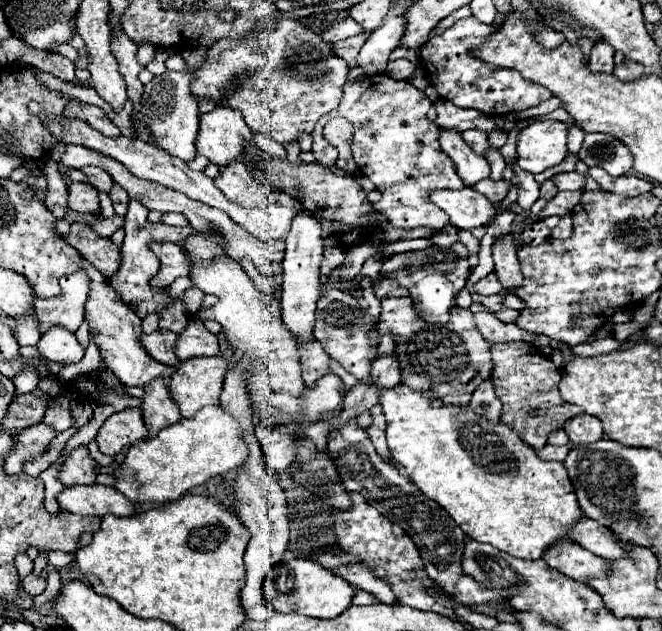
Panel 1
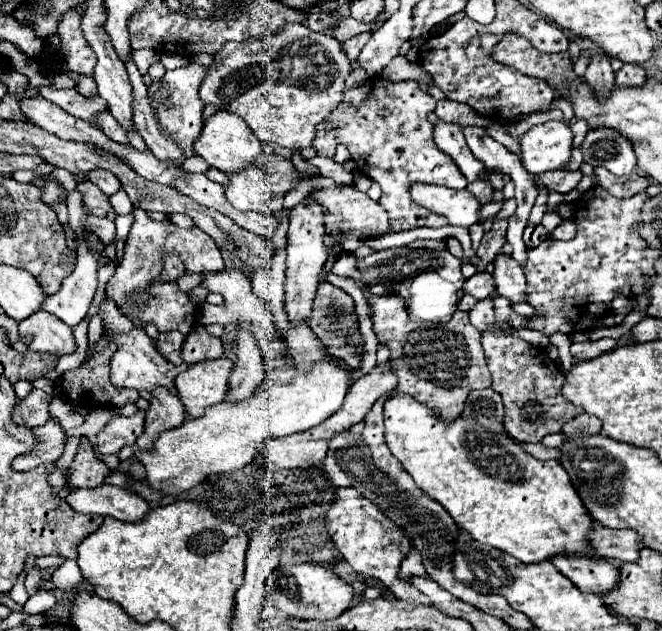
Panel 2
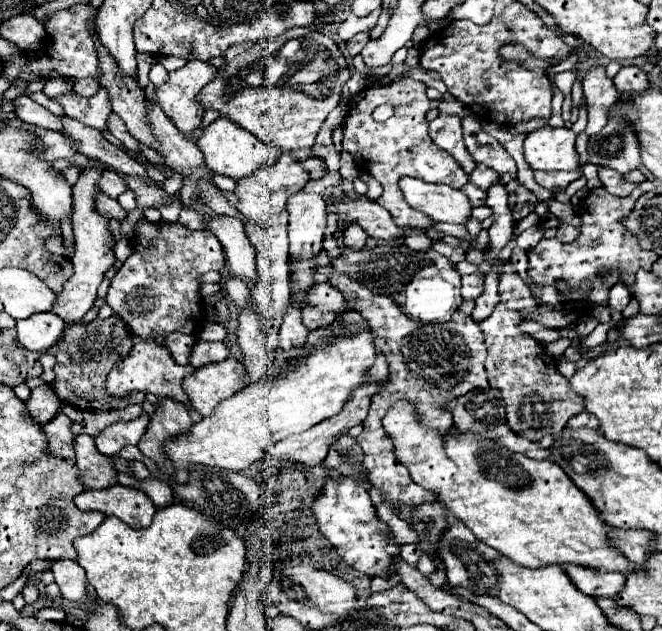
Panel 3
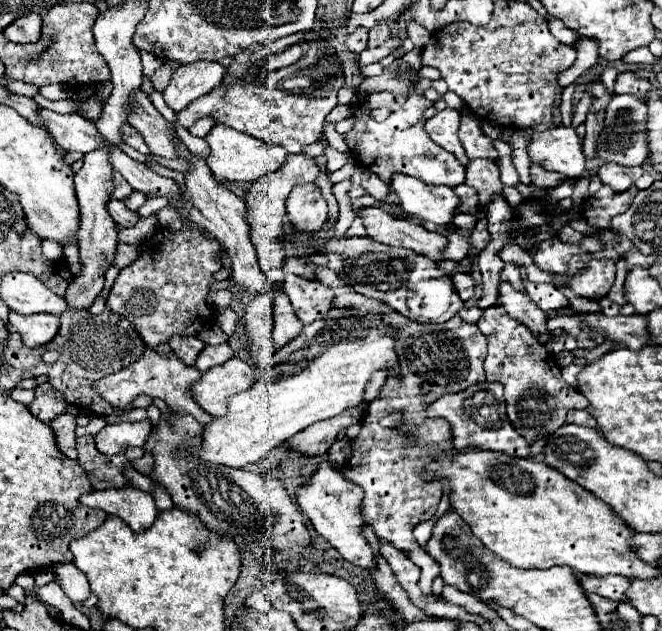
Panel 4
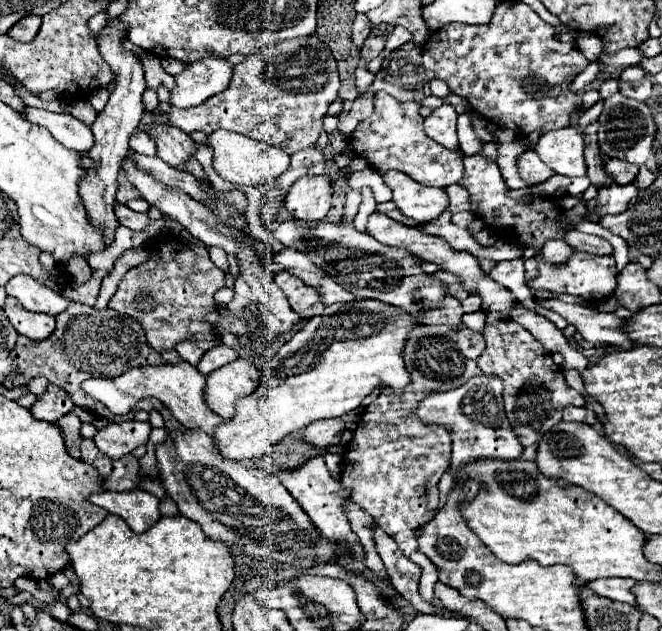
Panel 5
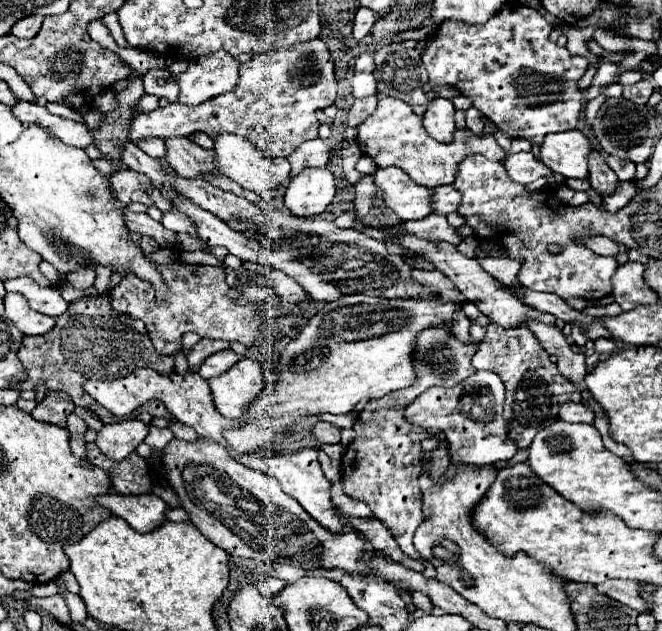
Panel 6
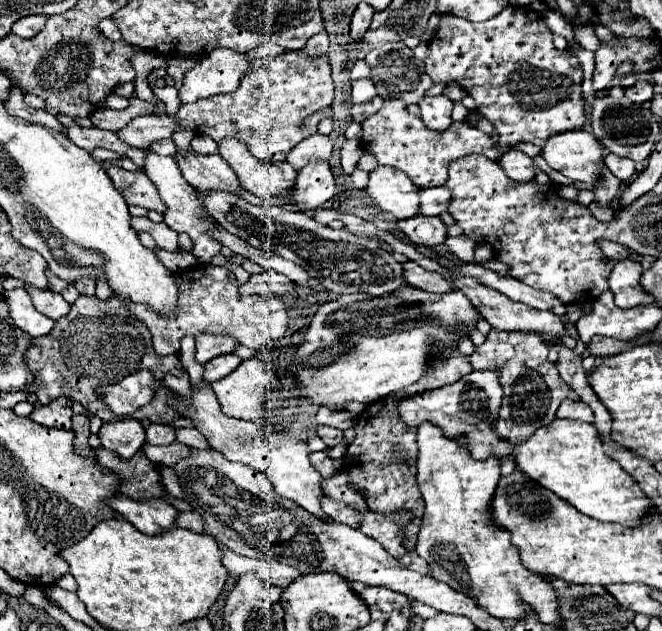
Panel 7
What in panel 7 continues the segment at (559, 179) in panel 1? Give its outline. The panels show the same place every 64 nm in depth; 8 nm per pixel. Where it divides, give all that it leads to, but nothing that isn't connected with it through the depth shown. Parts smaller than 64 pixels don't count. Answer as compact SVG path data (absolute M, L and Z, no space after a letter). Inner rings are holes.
M512 148L510 152L502 154L502 158L498 160L500 168L506 172L508 178L516 180L516 182L528 182L534 178L534 170L532 170L532 158L526 156L524 152Z

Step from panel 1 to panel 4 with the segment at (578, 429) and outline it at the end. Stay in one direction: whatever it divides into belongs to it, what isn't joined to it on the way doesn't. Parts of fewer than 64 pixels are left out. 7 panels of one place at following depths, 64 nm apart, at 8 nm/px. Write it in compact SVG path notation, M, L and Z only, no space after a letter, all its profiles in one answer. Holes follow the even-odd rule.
M570 410L566 416L566 422L574 422L580 426L590 426L596 428L596 418L588 410Z

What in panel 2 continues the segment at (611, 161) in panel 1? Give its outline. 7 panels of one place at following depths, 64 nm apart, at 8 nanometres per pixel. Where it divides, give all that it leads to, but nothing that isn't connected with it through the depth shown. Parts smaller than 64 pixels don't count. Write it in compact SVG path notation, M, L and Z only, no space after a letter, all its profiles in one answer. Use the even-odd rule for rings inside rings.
M596 128L582 142L584 162L608 168L616 176L626 176L636 170L636 152L626 136L614 128Z

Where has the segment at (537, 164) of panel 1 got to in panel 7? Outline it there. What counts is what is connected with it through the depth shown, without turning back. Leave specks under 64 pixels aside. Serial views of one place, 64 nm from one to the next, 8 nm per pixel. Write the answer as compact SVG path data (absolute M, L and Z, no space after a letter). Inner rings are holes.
M584 130L552 136L542 148L542 158L552 170L572 182L584 182L586 186L596 186L606 170L602 144L594 134Z

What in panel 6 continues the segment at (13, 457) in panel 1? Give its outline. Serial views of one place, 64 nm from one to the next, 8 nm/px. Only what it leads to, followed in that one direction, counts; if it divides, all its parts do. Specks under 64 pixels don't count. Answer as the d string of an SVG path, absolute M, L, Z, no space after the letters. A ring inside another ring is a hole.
M70 414L68 416L68 426L70 430L70 446L72 446L72 454L76 458L86 458L86 440L84 440L84 434L88 430L86 422L82 418L78 418L76 414Z

